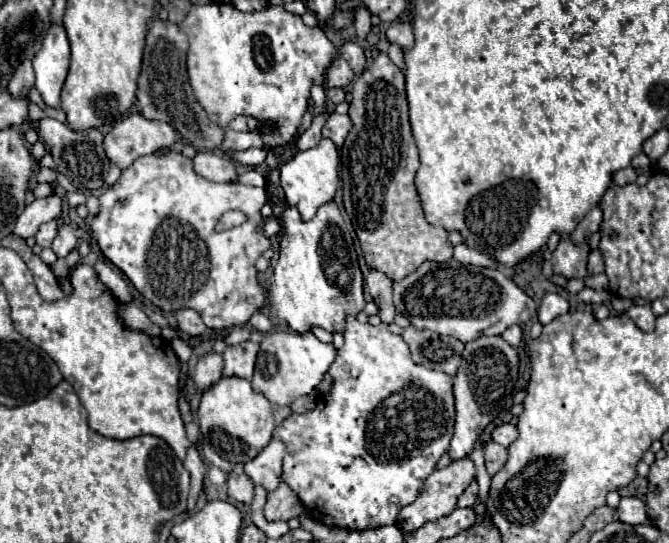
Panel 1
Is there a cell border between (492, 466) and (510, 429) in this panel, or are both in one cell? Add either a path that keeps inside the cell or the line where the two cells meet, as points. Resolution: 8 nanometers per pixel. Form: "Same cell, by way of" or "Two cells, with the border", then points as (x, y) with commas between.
Two cells, with the border (492, 440), (494, 442), (497, 442), (498, 444), (501, 444), (502, 446), (505, 446), (507, 449)

